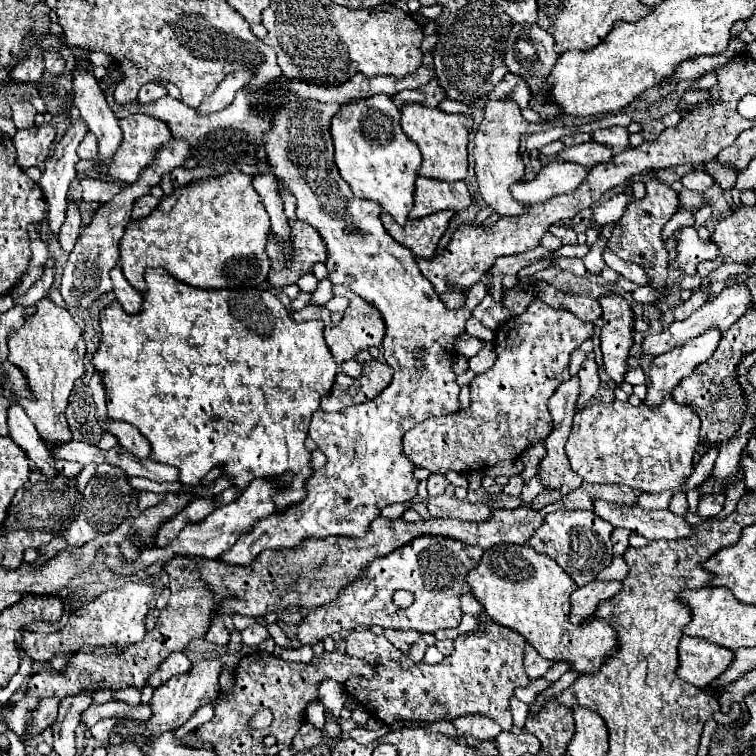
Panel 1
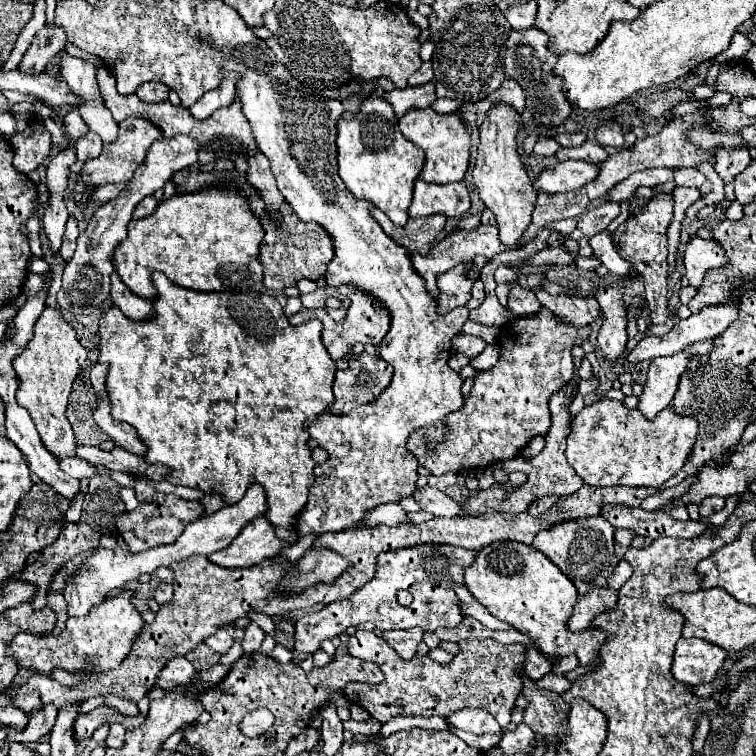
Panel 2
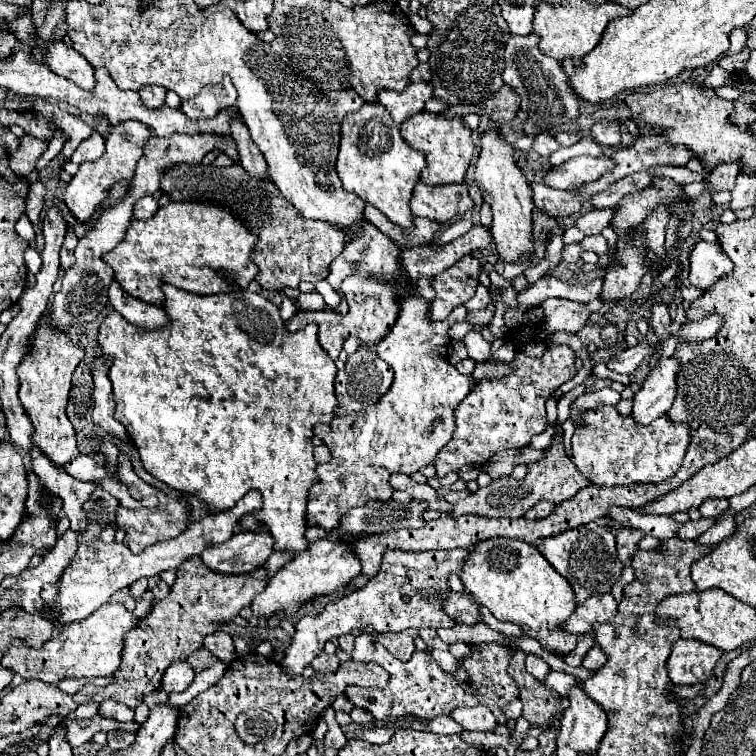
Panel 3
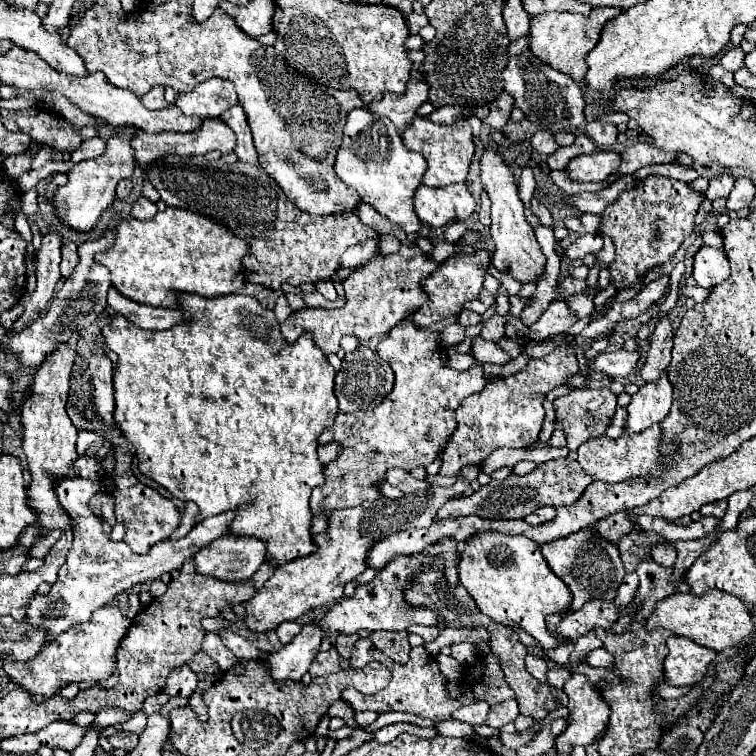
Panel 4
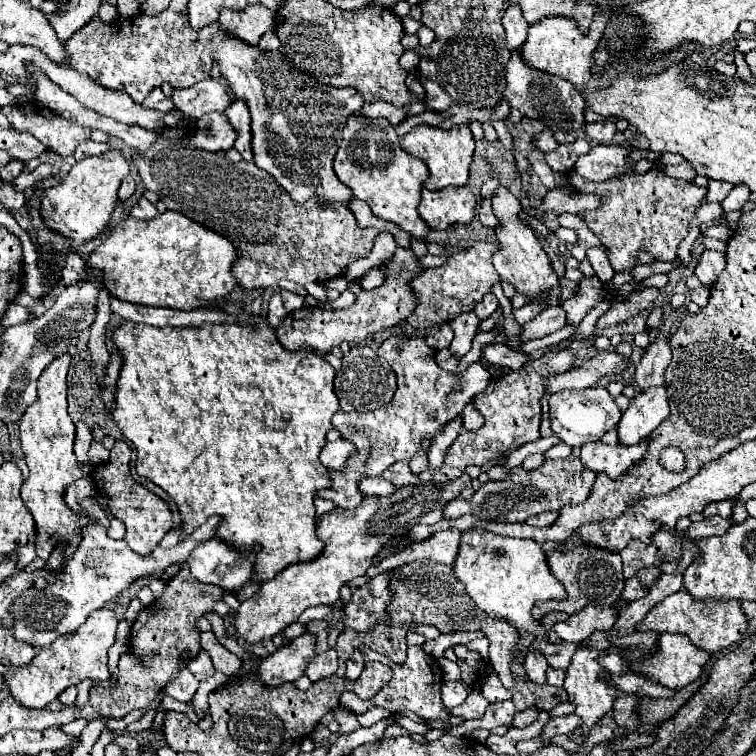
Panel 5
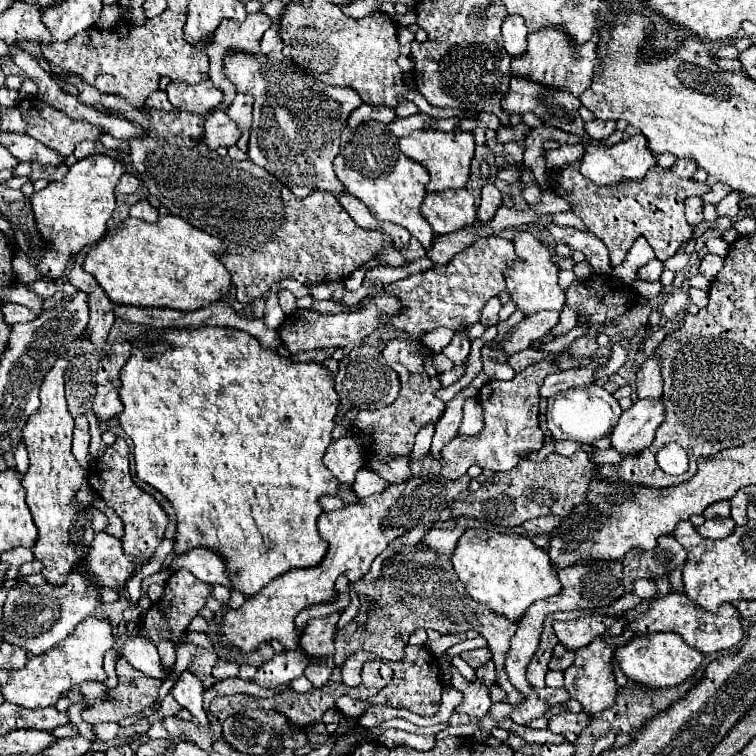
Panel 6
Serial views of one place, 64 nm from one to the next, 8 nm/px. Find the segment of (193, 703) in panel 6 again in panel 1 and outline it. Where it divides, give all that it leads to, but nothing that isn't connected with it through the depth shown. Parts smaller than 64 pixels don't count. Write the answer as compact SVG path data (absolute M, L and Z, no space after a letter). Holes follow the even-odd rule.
M182 652L170 654L170 658L164 660L164 662L160 664L160 668L150 676L150 684L152 684L152 688L158 688L158 686L162 686L168 678L190 672L190 668L192 668L192 662L186 658L186 654L182 654Z

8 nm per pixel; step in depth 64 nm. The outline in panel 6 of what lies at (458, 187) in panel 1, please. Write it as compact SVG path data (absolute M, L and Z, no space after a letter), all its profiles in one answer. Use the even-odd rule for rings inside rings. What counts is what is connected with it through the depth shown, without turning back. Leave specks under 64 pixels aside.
M466 188L426 194L422 202L422 216L428 220L434 234L460 230L476 220L474 196Z

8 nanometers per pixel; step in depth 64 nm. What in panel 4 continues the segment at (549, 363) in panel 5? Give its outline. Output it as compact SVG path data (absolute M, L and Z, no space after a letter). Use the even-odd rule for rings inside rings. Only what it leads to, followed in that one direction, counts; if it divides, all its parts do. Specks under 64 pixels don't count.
M558 348L544 358L530 360L522 370L518 370L508 378L490 380L482 392L468 396L462 402L462 408L456 412L458 426L444 448L440 474L458 476L462 466L468 464L480 466L498 448L504 446L524 448L536 442L544 420L544 408L542 408L544 396L552 388L560 386L570 374L576 372L578 372L578 360L574 348Z

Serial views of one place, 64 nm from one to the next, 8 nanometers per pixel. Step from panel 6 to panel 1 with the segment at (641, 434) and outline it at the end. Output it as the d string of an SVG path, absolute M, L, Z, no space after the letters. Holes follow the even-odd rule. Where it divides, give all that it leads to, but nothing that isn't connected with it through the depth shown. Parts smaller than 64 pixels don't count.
M712 328L694 338L692 342L686 342L678 350L656 356L650 364L648 394L644 398L644 404L652 408L660 406L684 376L688 376L700 362L704 362L706 358L710 358L710 354L714 354L720 336L722 336L720 330Z

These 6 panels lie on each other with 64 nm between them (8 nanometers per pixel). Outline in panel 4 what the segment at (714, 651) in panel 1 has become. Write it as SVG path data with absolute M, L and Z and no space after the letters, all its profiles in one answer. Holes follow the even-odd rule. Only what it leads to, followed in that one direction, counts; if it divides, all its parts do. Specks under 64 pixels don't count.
M670 636L666 640L668 656L664 658L664 682L668 686L694 686L700 682L716 652L702 648L684 636Z

